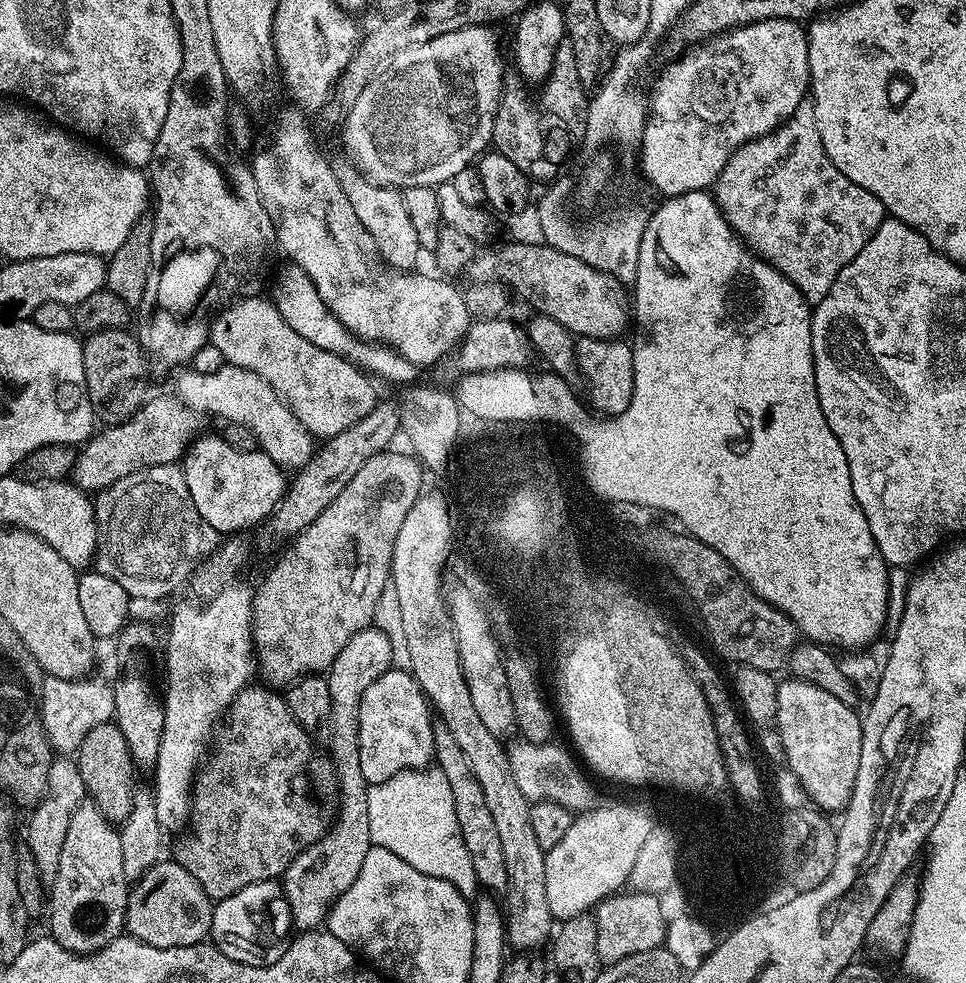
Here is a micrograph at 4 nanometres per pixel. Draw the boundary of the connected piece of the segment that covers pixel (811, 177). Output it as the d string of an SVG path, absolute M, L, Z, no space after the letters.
M811 103L799 104L794 112L772 132L746 142L726 162L714 185L714 199L733 232L760 259L773 264L815 306L830 294L834 278L870 242L878 226L886 219L882 202L861 184L850 182L826 154L818 134L818 122Z

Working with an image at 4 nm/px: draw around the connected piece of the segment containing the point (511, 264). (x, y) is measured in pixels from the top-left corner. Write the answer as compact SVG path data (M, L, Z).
M537 242L485 245L471 260L466 272L472 282L499 282L526 298L541 315L554 318L575 337L613 339L630 322L630 300L624 286L613 275L598 271L576 255Z

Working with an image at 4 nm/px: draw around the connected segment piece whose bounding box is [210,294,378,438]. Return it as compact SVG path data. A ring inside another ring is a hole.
M256 294L245 295L245 300L234 301L229 308L224 308L217 314L213 324L211 322L210 343L222 350L225 362L242 366L246 370L254 370L254 374L261 376L280 395L281 400L296 415L298 422L302 422L302 426L306 426L306 430L312 433L313 437L327 438L334 434L342 434L342 430L366 418L366 414L370 414L370 410L378 403L376 388L370 382L372 380L342 357L319 349L313 342L308 342L306 338L296 334L286 324L271 299L259 300L258 297Z

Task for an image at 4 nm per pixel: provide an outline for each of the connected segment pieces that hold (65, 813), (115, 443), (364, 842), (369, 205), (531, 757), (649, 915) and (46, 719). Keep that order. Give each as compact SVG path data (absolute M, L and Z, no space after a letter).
M53 759L52 764L48 767L48 781L42 798L37 802L36 807L31 809L29 815L32 817L28 820L28 841L26 841L26 847L28 851L32 852L34 862L37 863L37 872L45 885L50 886L58 874L58 858L62 858L62 842L66 842L66 829L70 826L70 818L74 814L74 810L78 810L78 806L85 803L85 800L86 793L82 776L79 774L79 766L75 759Z
M175 394L155 396L145 400L144 405L129 420L105 427L103 429L105 432L97 431L95 435L84 441L72 461L71 483L86 493L99 494L105 488L112 487L114 482L118 482L138 470L159 464L174 464L185 455L191 440L197 435L198 429L196 427L199 426L201 417L195 409L182 403Z
M369 626L358 630L358 634L354 634L354 638L350 638L350 642L346 642L346 646L342 646L338 658L334 658L332 667L327 669L326 679L330 686L330 706L332 707L330 759L336 771L338 807L335 823L329 828L328 833L318 842L302 849L292 859L282 877L282 887L288 904L292 908L292 922L297 929L316 930L327 921L329 908L346 890L350 890L354 878L358 878L358 870L362 870L362 862L366 862L366 854L374 847L370 838L370 810L368 809L370 785L366 782L366 778L362 778L362 762L358 762L358 710L362 694L366 694L366 686L373 684L378 677L389 672L392 667L390 638L382 629Z
M341 158L335 161L336 177L342 186L342 191L354 206L354 214L362 221L362 226L370 230L374 242L380 251L380 258L391 268L412 270L417 267L416 259L422 255L422 249L418 242L418 230L414 230L414 222L410 222L410 214L406 211L403 195L397 189L385 188L382 184L376 184L368 179L355 164Z
M519 742L507 749L510 770L514 774L514 782L518 782L518 790L529 802L549 800L558 806L566 806L573 814L579 814L593 807L592 788L586 777L580 773L581 765L572 761L573 753L559 748L556 742L546 744L530 744Z
M621 890L615 896L607 896L594 909L598 926L598 958L601 965L617 964L622 958L654 950L665 943L669 921L659 895Z
M45 675L40 699L40 717L48 742L60 754L72 754L86 734L114 717L114 694L112 684L103 684L93 678L67 680L57 676Z

